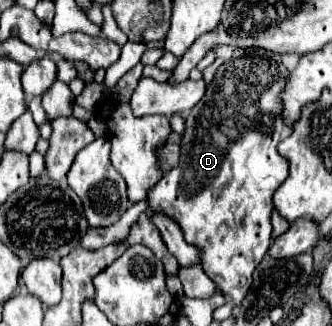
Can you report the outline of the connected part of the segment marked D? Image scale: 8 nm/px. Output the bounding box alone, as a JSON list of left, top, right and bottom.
[146,48,288,304]

